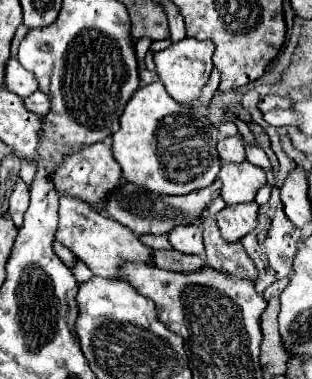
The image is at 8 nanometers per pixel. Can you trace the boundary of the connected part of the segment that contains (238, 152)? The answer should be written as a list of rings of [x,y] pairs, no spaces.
[[[235,134],[233,138],[221,138],[217,144],[219,156],[225,162],[241,162],[245,160],[245,148],[243,148],[243,140],[241,134]]]

